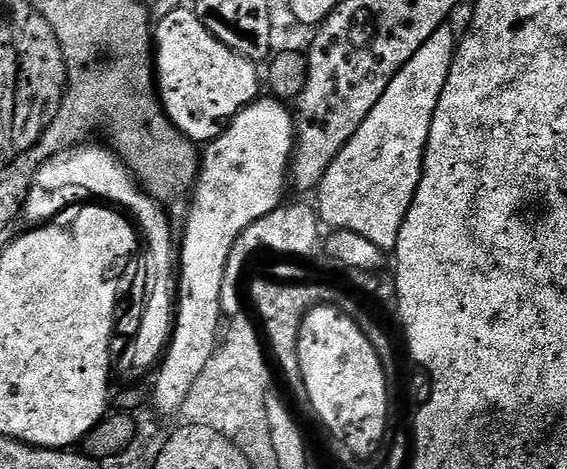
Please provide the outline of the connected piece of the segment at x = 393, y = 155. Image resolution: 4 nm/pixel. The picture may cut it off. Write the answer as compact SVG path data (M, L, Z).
M440 28L423 42L415 58L391 78L387 90L383 90L383 98L363 118L363 126L355 130L351 142L327 166L323 182L315 189L316 213L326 229L355 230L355 234L363 234L363 238L375 242L386 254L396 249L399 230L421 181L435 106L439 106L459 43L451 28Z

